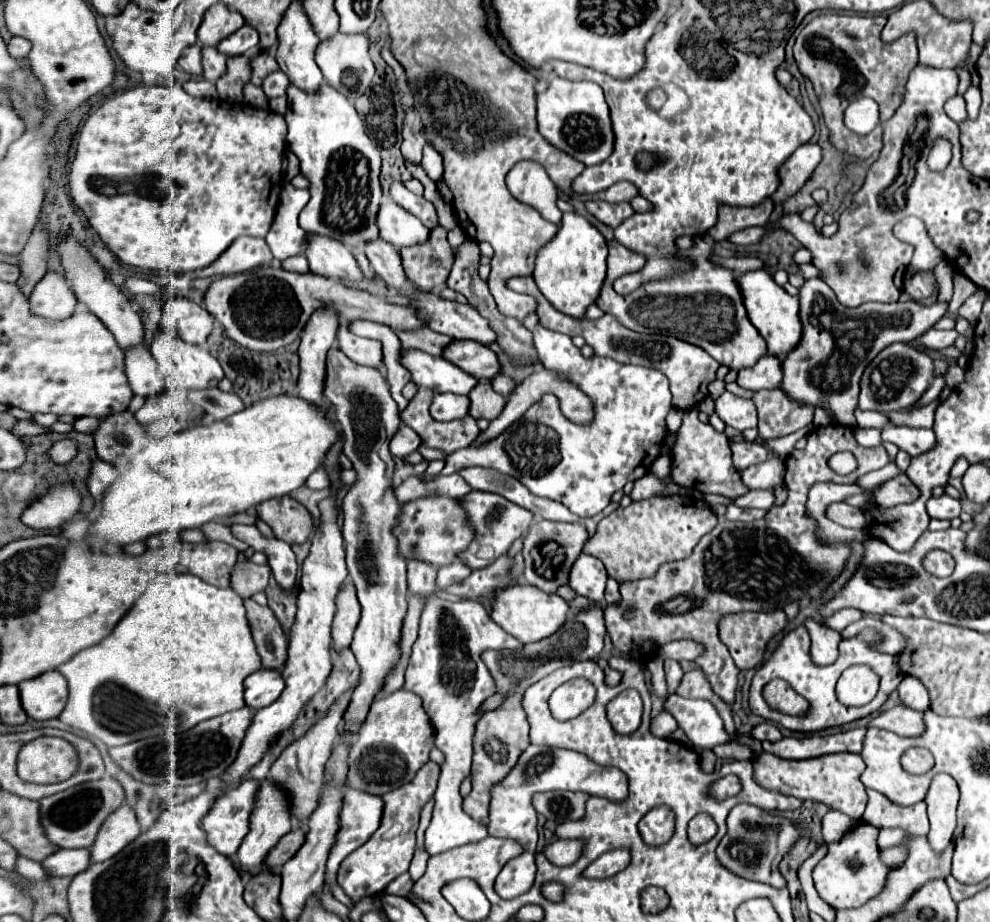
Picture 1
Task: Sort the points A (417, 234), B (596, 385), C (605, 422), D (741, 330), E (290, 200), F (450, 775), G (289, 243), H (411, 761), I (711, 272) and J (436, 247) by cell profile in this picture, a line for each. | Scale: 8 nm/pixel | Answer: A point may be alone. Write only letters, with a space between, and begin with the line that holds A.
A
B C
D I
E G
F
H
J

